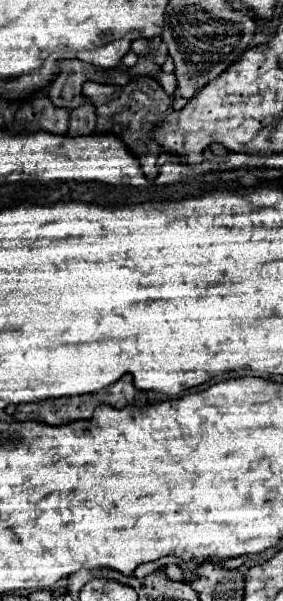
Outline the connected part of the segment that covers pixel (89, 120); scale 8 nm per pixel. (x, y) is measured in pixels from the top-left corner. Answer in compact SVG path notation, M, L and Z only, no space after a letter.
M85 103L71 111L71 123L69 123L69 135L91 135L95 131L95 107L91 103Z

